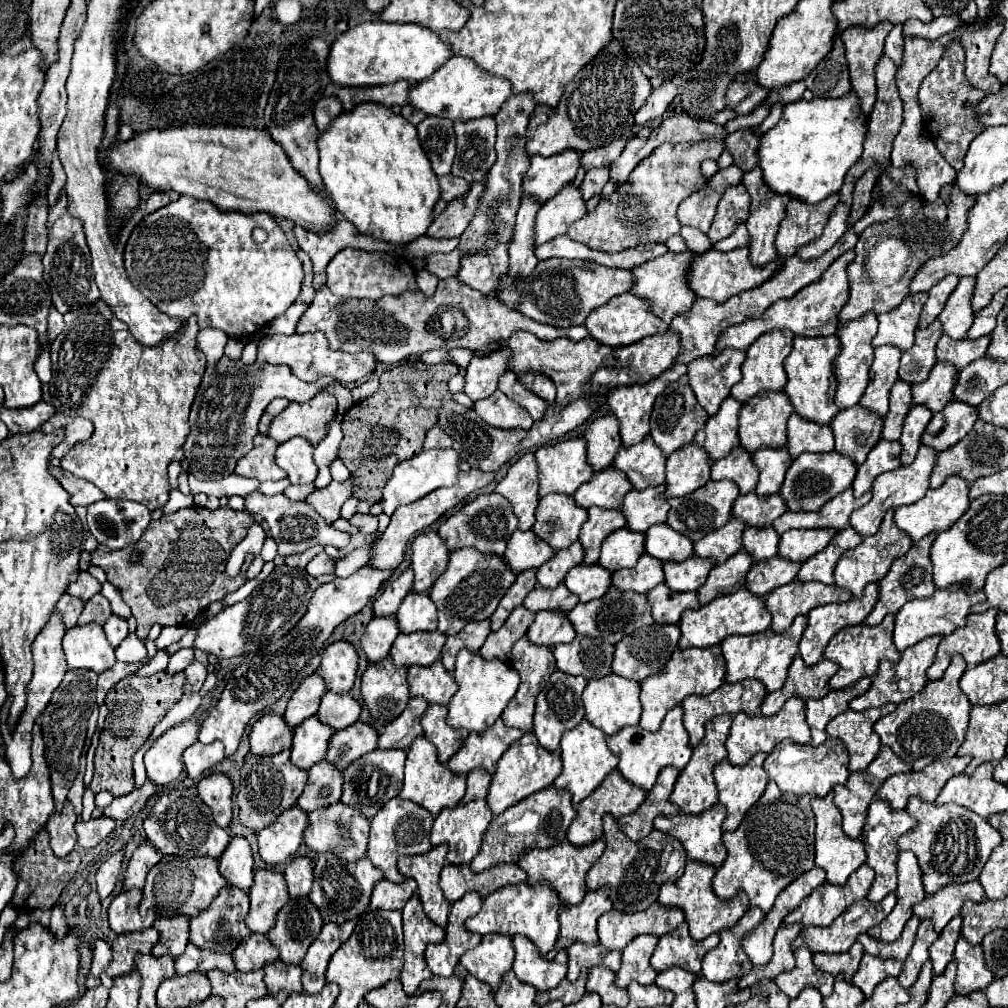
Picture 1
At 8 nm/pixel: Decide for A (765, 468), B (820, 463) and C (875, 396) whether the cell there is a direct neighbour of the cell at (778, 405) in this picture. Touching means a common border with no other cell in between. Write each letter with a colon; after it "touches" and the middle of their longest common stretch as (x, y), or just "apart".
A: touches (769, 449)
B: apart
C: apart

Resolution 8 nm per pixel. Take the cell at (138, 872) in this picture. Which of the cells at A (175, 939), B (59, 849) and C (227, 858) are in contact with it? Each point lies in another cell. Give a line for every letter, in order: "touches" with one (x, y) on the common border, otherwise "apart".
A: apart
B: apart
C: apart

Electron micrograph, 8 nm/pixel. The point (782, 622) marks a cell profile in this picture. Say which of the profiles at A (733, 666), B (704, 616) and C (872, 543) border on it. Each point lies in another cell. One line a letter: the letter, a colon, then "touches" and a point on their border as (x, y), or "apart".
A: touches (789, 626)
B: touches (768, 612)
C: touches (843, 589)

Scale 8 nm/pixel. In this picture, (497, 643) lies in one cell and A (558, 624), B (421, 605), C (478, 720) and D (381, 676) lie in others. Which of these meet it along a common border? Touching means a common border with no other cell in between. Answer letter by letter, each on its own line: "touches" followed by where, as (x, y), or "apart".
A: touches (530, 624)
B: apart
C: touches (492, 659)
D: apart

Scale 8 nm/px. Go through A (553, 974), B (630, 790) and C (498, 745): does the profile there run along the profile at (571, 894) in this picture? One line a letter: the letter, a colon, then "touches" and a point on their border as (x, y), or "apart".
A: apart
B: touches (585, 844)
C: apart

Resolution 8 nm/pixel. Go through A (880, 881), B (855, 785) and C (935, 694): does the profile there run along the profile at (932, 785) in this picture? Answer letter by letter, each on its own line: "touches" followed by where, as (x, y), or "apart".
A: touches (888, 805)
B: touches (888, 777)
C: touches (933, 762)

